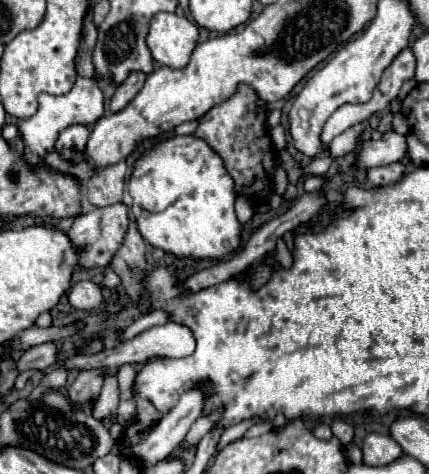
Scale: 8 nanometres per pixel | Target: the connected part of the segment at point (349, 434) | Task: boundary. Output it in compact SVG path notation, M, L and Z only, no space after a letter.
M334 419L332 433L334 433L334 437L338 437L342 441L342 445L350 445L352 439L354 439L354 427L344 423L342 419Z

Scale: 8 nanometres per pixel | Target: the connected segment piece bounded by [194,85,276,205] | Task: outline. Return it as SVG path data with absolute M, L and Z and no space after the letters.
M240 85L236 95L232 95L228 101L220 103L216 107L212 107L212 111L208 111L200 119L200 127L194 133L196 137L208 141L210 147L224 159L228 173L236 181L236 193L246 195L250 199L254 199L254 193L256 193L256 205L266 203L262 189L270 187L270 177L276 169L274 155L270 151L270 139L264 133L266 113L270 113L266 103L262 99L258 99L258 95L250 87Z

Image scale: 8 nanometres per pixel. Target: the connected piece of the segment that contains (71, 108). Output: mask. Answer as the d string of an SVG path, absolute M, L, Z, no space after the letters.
M78 77L72 91L66 93L66 95L40 95L40 107L36 111L36 115L32 115L30 119L24 119L18 123L20 127L20 133L22 133L22 139L24 139L24 153L26 153L26 159L30 163L36 163L40 159L44 159L50 167L58 169L58 171L64 171L64 173L72 173L72 175L78 175L82 177L84 181L92 177L92 169L86 165L86 163L78 163L78 165L72 165L72 163L66 163L56 151L54 151L54 143L58 139L58 133L70 125L94 125L102 115L104 115L104 93L102 89L98 87L98 83L94 79L84 79L84 77Z

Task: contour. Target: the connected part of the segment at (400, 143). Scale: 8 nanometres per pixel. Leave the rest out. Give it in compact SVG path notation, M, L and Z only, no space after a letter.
M388 131L378 141L364 141L360 143L360 153L356 155L360 169L370 169L376 165L390 165L396 161L402 161L402 157L408 151L406 135L400 135L396 131Z

